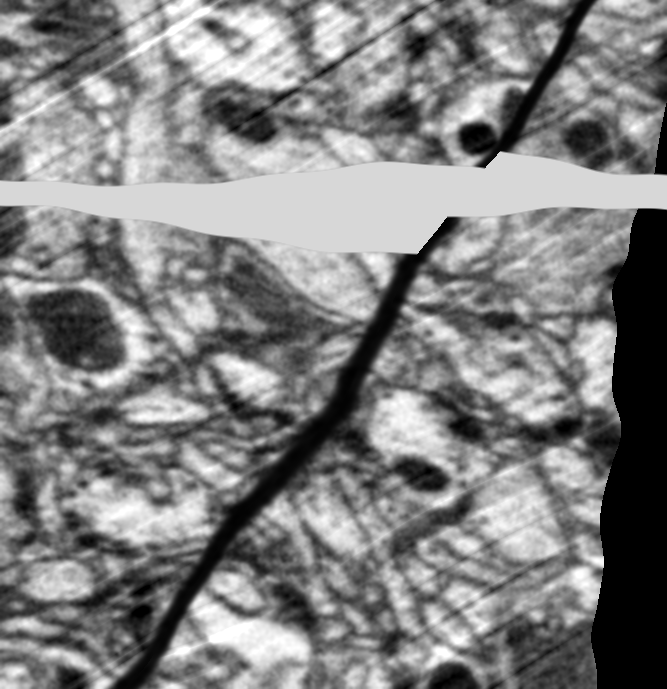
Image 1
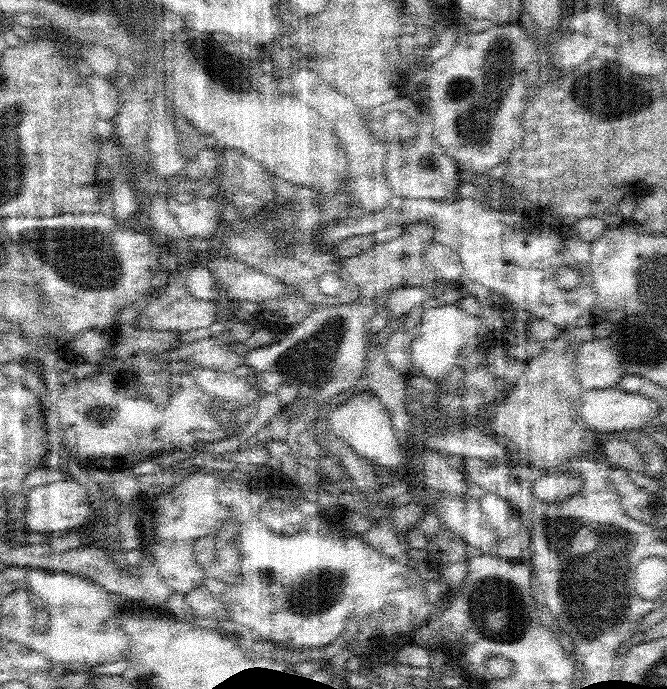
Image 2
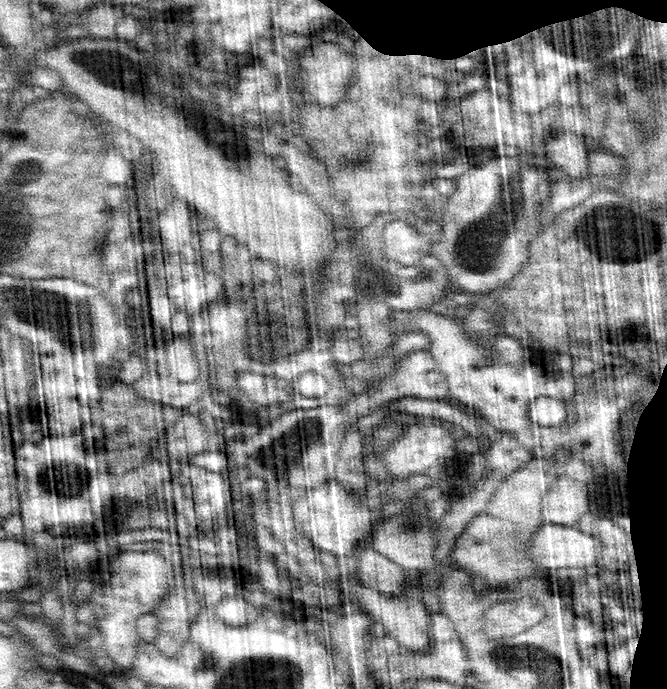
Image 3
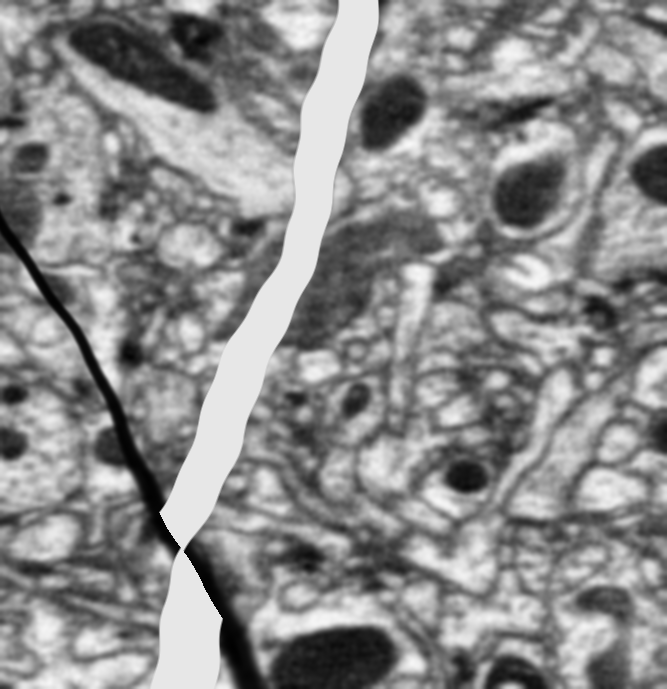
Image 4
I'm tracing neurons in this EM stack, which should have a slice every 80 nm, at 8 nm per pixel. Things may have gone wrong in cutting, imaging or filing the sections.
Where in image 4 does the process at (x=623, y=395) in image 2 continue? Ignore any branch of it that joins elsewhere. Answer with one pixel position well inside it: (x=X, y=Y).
(x=606, y=488)

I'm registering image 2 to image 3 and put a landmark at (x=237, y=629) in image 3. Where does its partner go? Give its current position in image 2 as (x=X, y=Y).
(x=290, y=538)

